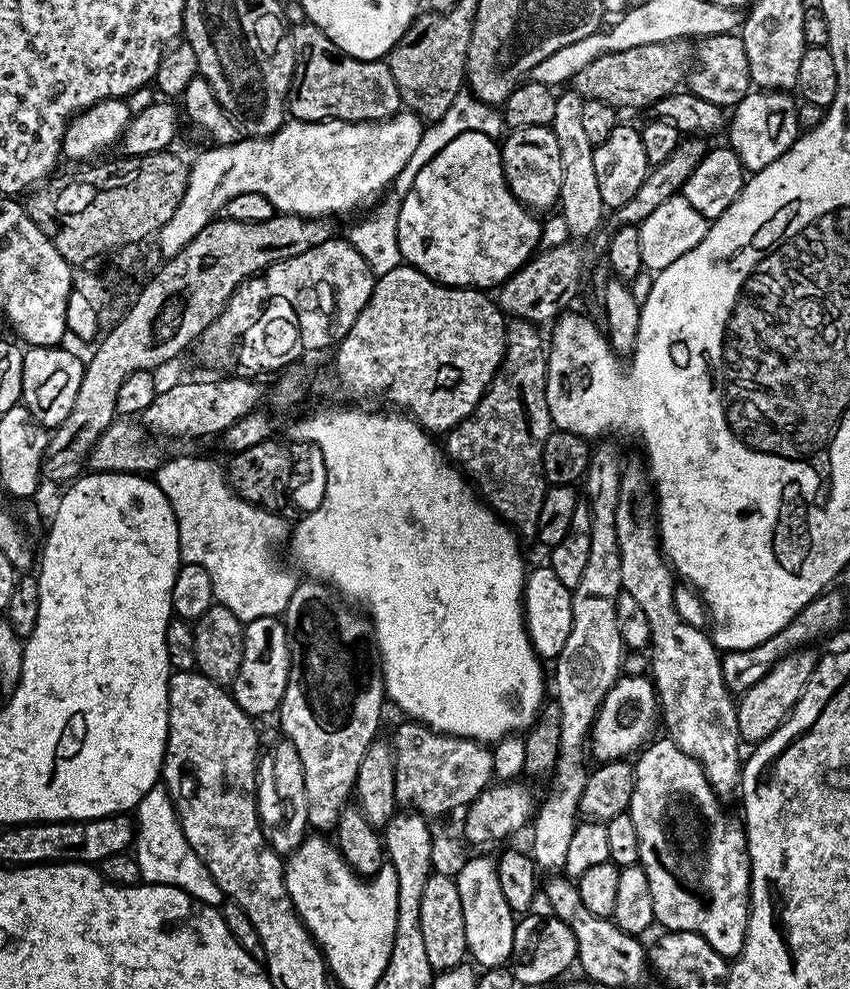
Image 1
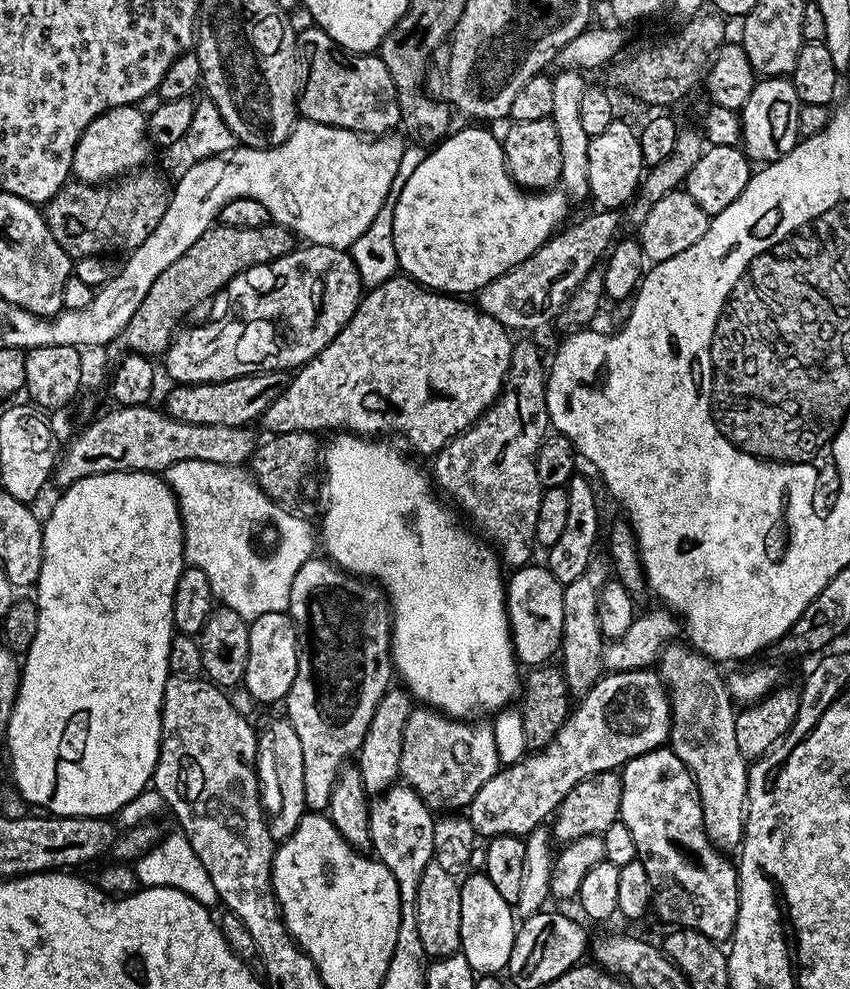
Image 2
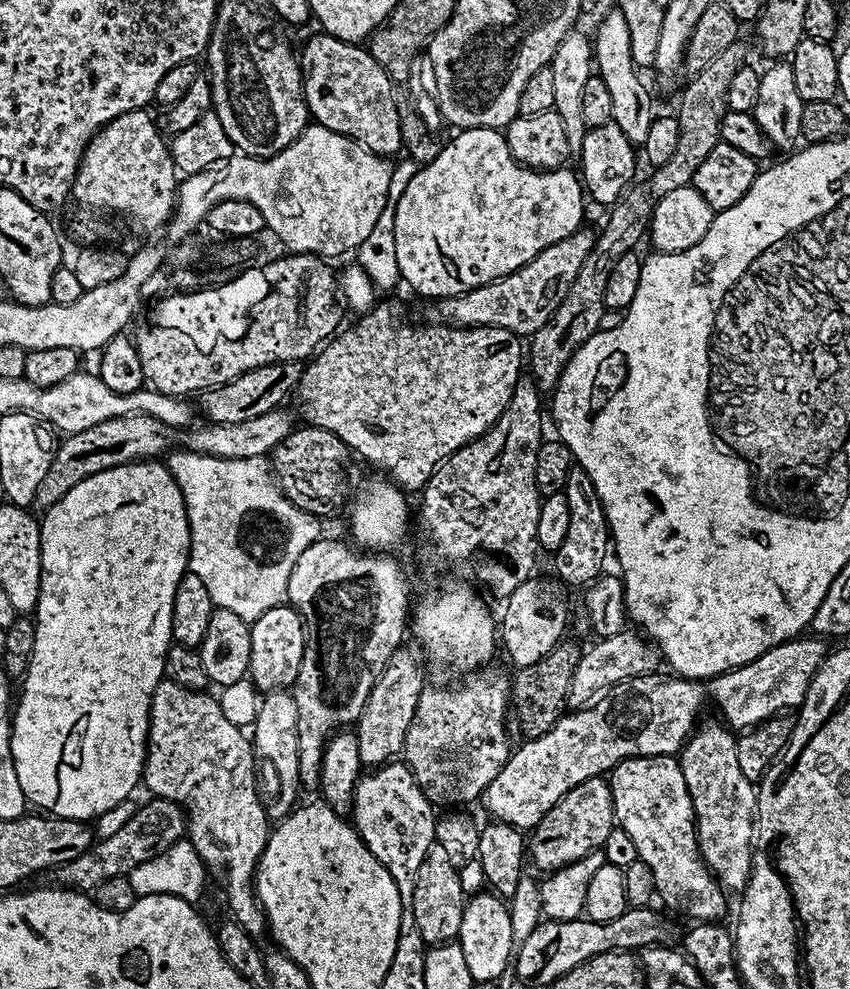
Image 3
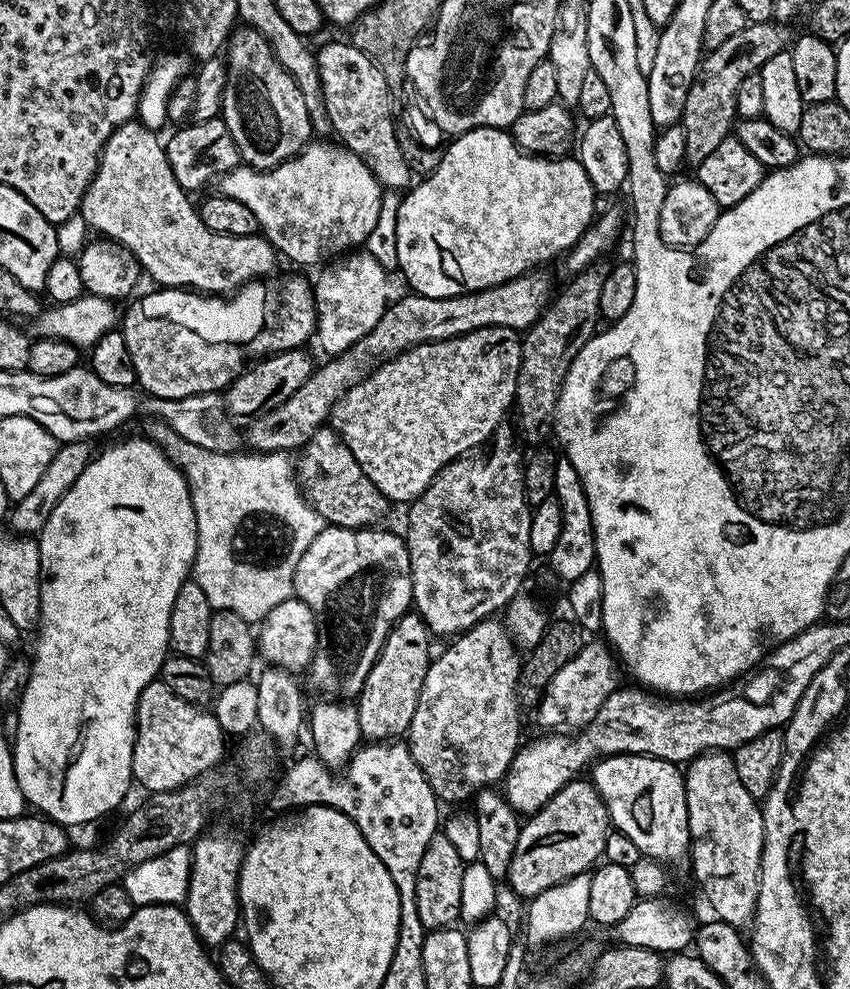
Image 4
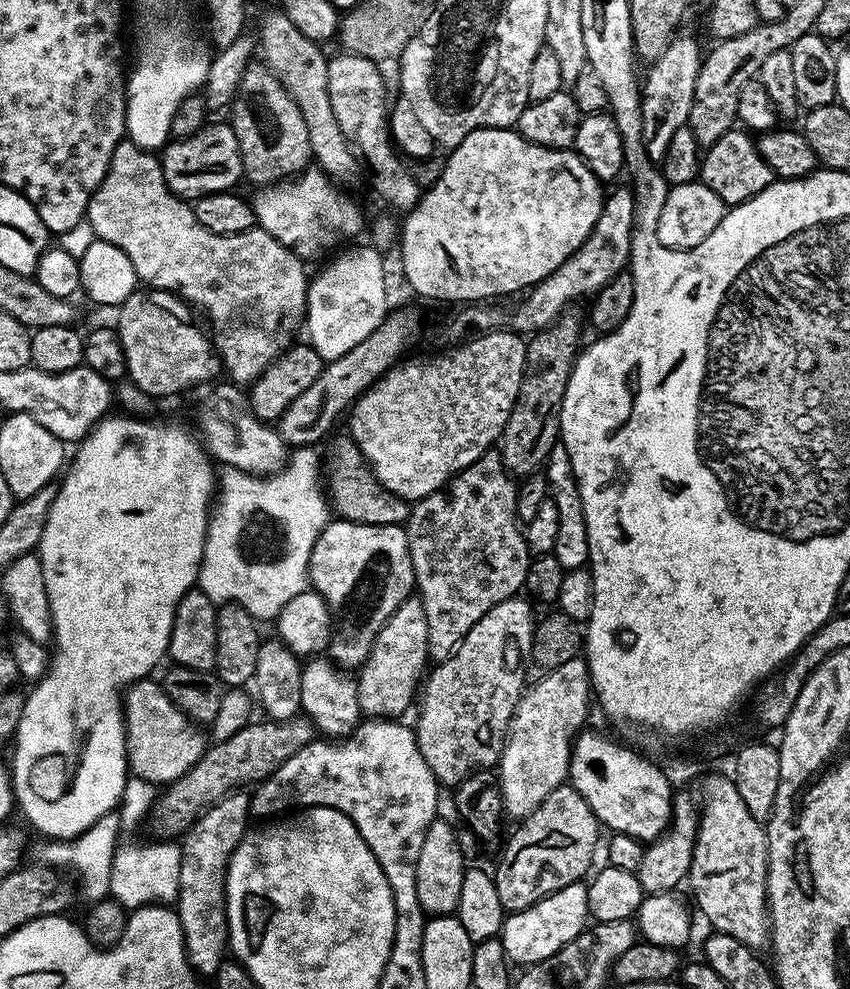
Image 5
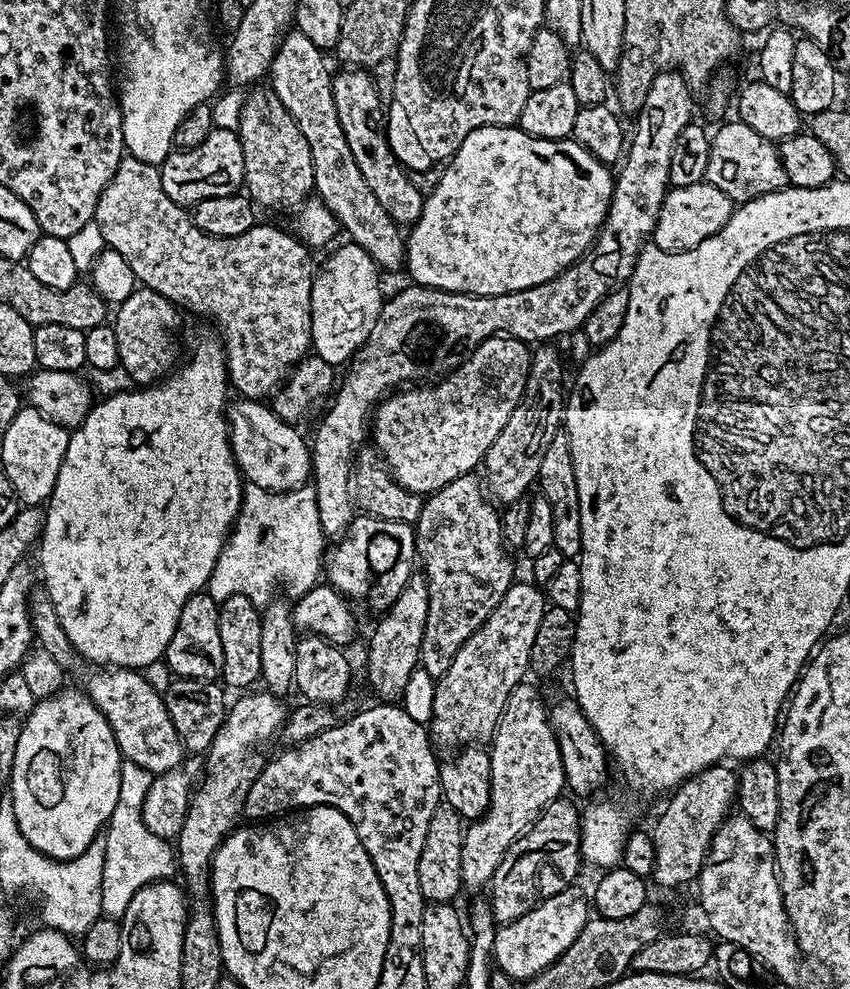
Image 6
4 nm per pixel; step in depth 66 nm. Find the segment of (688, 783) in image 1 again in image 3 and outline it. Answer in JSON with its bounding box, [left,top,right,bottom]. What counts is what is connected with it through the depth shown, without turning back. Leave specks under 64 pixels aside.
[610,756,725,922]

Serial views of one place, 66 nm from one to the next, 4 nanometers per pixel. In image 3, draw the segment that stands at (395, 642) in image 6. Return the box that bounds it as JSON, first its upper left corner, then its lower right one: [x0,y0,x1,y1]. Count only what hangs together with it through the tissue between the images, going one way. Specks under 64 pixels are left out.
[354,646,426,766]

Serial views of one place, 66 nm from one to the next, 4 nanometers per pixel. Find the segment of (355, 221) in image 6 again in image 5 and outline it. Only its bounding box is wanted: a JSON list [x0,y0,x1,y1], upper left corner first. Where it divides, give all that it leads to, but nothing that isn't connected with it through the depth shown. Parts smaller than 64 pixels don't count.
[258,10,358,181]

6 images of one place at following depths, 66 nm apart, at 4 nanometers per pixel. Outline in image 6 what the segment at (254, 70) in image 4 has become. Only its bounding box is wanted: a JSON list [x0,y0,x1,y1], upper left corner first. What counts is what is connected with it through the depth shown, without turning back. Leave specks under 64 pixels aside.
[238,86,314,210]

